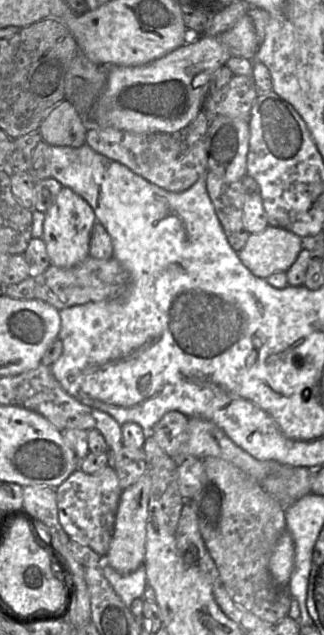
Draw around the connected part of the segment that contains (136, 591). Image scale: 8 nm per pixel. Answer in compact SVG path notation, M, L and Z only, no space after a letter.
M102 564L104 577L109 581L116 594L120 597L126 607L130 609L134 599L144 600L144 588L147 585L145 566L129 574L121 574L107 564Z

